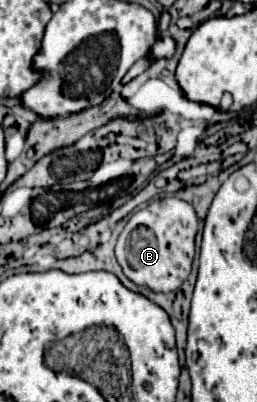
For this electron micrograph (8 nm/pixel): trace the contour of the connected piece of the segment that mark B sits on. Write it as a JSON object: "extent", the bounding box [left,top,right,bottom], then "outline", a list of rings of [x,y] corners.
{"extent":[116,197,198,293],"outline":[[[178,197],[152,201],[148,207],[136,211],[126,223],[116,243],[116,259],[132,283],[148,285],[152,291],[162,293],[176,291],[190,273],[196,231],[198,217],[190,203]]]}

